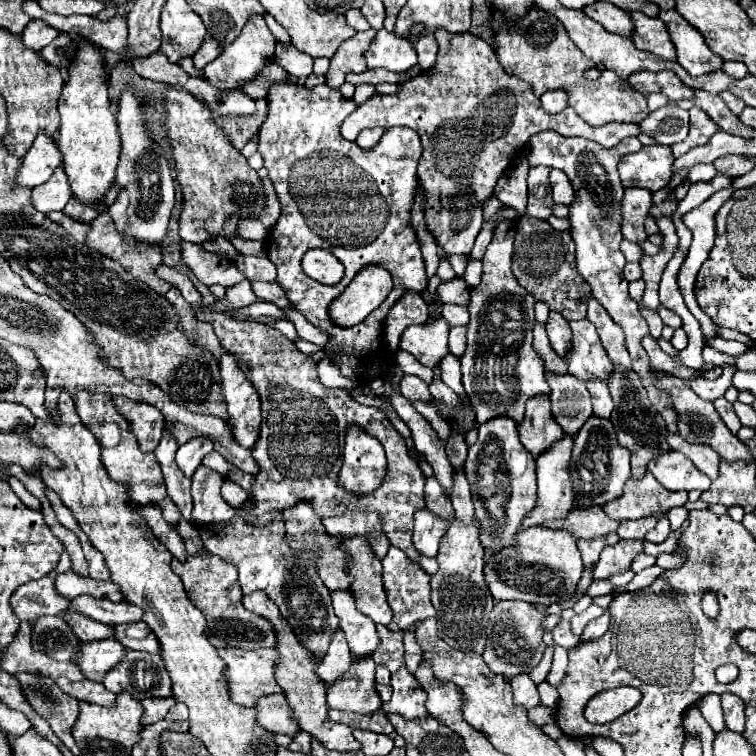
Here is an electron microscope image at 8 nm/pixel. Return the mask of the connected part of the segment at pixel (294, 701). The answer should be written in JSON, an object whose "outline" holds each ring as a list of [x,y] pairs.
{"outline":[[[253,592],[243,596],[243,606],[255,614],[265,616],[277,634],[277,652],[281,654],[281,660],[275,668],[275,678],[277,684],[283,688],[287,702],[291,704],[295,718],[299,720],[301,730],[305,730],[307,734],[311,734],[315,740],[319,740],[323,746],[327,746],[329,750],[337,750],[337,752],[359,752],[361,744],[355,740],[353,730],[347,728],[345,724],[337,724],[329,720],[329,708],[327,708],[327,688],[325,682],[319,680],[319,676],[315,676],[315,668],[321,664],[321,660],[315,660],[315,656],[311,656],[311,652],[307,652],[307,648],[303,648],[303,644],[299,644],[299,638],[295,636],[295,632],[291,632],[291,626],[287,624],[287,620],[283,620],[281,612],[275,608],[275,604],[267,598],[265,592]]]}

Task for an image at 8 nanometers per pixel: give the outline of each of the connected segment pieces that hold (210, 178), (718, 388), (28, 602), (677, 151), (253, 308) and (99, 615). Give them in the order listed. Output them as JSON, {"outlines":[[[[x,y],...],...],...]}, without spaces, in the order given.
{"outlines":[[[[165,90],[165,122],[177,162],[177,182],[183,188],[183,212],[179,216],[179,236],[185,242],[203,246],[207,240],[223,236],[223,224],[233,216],[259,218],[265,210],[265,194],[259,174],[247,164],[245,156],[231,144],[223,128],[213,120],[213,114],[203,108],[203,102],[187,90]]],[[[723,368],[723,374],[717,380],[707,380],[707,378],[697,378],[697,380],[687,380],[687,384],[691,384],[693,392],[703,398],[703,400],[717,400],[721,398],[727,388],[731,386],[731,378],[735,374],[735,368]]],[[[45,576],[45,578],[41,578],[41,580],[33,580],[33,582],[27,582],[27,584],[23,584],[21,588],[17,588],[15,590],[15,594],[13,594],[13,600],[11,600],[11,604],[13,604],[13,612],[17,614],[17,616],[21,616],[21,620],[37,620],[39,616],[59,616],[59,614],[63,614],[67,608],[69,608],[69,600],[67,598],[63,598],[61,594],[57,594],[57,590],[55,590],[55,586],[53,586],[53,582],[55,582],[55,576]]],[[[693,106],[689,110],[691,114],[691,122],[689,122],[689,136],[681,142],[681,144],[673,144],[671,150],[673,150],[674,158],[678,158],[681,154],[685,154],[695,148],[695,146],[701,146],[701,144],[707,144],[707,140],[719,130],[717,124],[697,106]]],[[[261,300],[255,302],[255,304],[251,304],[251,306],[239,308],[239,312],[237,310],[233,310],[233,312],[235,314],[243,314],[247,318],[261,318],[261,316],[269,316],[269,318],[275,318],[275,320],[285,318],[285,312],[281,312],[279,306],[275,306],[271,302],[261,302]]],[[[79,596],[71,600],[71,610],[83,612],[85,616],[109,626],[143,620],[143,610],[135,608],[135,604],[127,604],[127,602],[113,604],[111,600],[103,600],[103,598],[99,600],[91,596]]]]}

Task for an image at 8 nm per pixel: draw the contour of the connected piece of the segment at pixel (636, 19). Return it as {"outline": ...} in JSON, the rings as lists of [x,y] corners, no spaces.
{"outline":[[[631,12],[631,20],[635,24],[633,42],[639,50],[651,52],[663,60],[675,60],[675,46],[667,36],[667,24],[659,18],[643,16],[643,12]]]}

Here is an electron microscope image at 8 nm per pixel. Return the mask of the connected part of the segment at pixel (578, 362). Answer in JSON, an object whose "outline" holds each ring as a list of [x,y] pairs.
{"outline":[[[575,320],[569,322],[569,326],[573,332],[573,340],[571,340],[571,350],[563,358],[567,360],[569,372],[579,380],[589,380],[589,378],[605,380],[611,374],[613,364],[601,346],[595,326],[589,320]]]}

